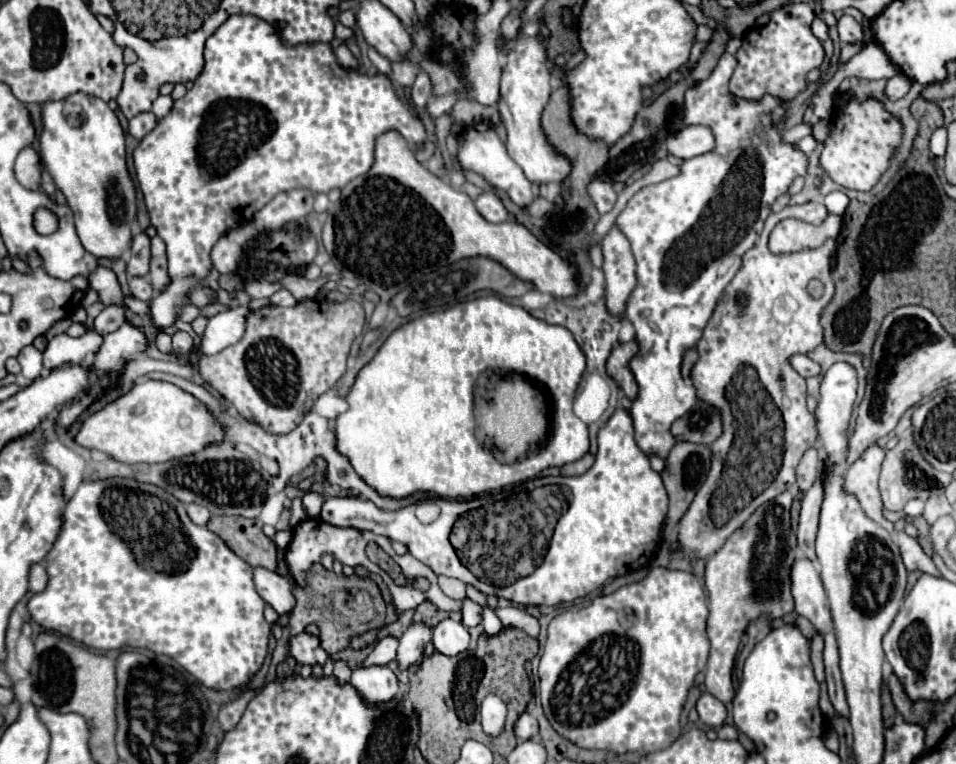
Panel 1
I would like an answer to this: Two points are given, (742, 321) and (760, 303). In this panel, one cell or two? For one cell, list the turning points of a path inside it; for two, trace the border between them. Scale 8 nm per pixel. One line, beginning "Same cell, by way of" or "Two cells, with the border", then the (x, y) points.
Same cell, by way of (752, 311)

